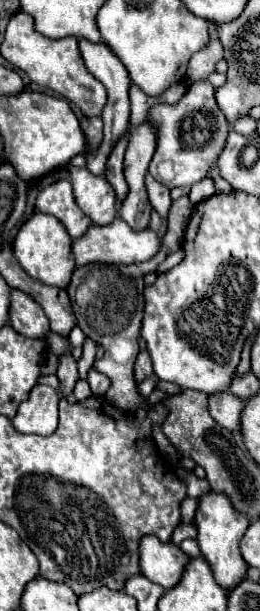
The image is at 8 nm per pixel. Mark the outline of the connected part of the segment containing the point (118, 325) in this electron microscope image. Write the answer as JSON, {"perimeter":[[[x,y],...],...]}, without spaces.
{"perimeter":[[[187,194],[171,204],[169,216],[167,216],[167,230],[161,240],[159,252],[149,261],[129,266],[107,266],[107,264],[89,264],[83,268],[77,268],[73,272],[71,284],[67,286],[69,298],[73,302],[77,326],[95,340],[99,346],[105,348],[102,359],[96,359],[93,368],[101,374],[105,374],[111,380],[111,386],[107,390],[107,402],[119,410],[135,410],[141,408],[147,400],[137,394],[137,384],[133,382],[133,364],[139,354],[139,328],[141,328],[141,316],[143,316],[143,274],[155,272],[165,258],[180,248],[183,243],[183,232],[193,214],[193,204],[189,202]]]}

